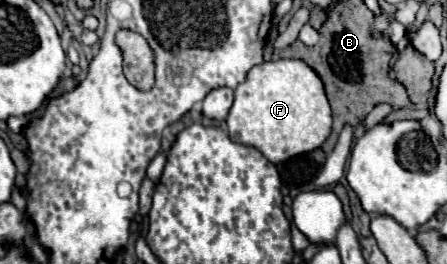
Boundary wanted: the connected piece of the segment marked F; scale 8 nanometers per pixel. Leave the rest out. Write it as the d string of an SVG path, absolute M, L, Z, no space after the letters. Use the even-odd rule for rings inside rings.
M300 59L264 61L252 67L234 91L234 105L226 117L234 143L256 147L270 163L310 153L320 147L332 129L332 111L318 75Z

